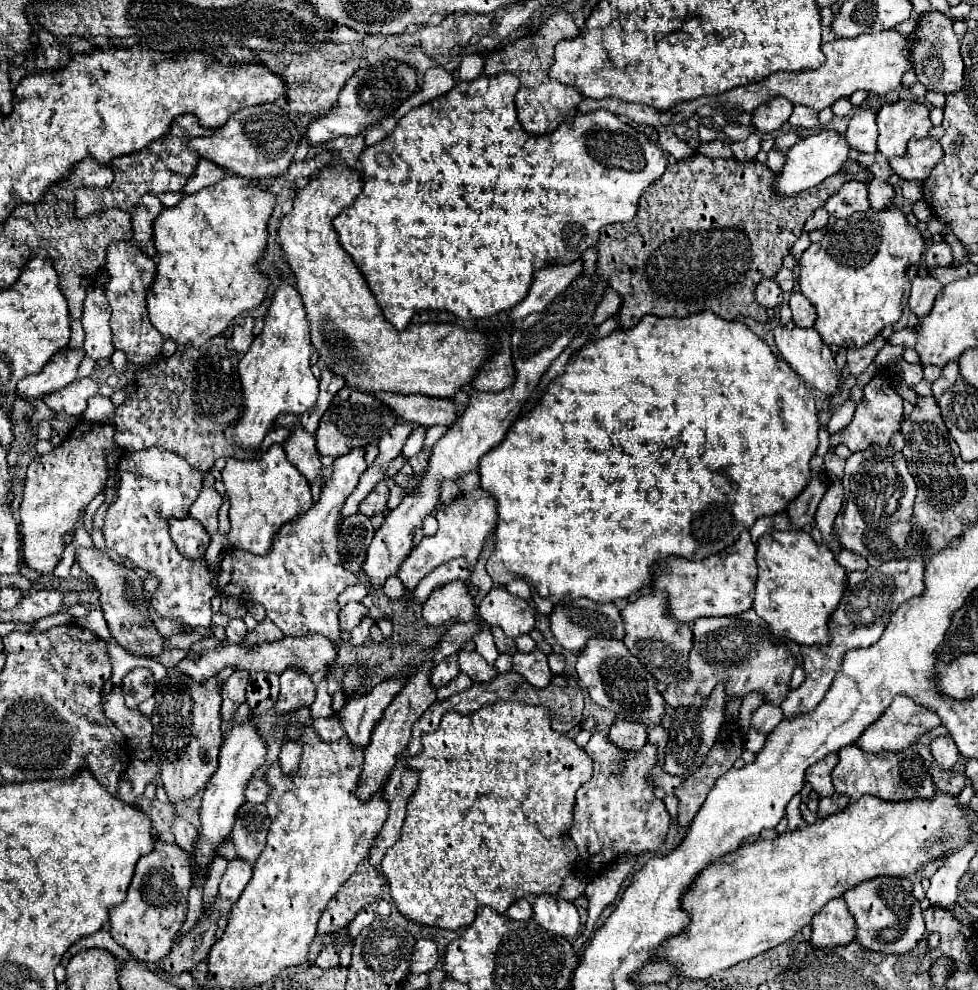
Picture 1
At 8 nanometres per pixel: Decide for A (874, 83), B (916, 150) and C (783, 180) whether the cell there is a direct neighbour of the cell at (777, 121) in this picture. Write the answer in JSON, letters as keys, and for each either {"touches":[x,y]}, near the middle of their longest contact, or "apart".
{"A":{"touches":[771,99]},"B":"apart","C":"apart"}

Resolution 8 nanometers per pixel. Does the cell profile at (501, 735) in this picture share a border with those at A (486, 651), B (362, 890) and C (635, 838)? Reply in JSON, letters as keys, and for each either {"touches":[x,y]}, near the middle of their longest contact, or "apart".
{"A":"apart","B":{"touches":[384,878]},"C":{"touches":[574,806]}}

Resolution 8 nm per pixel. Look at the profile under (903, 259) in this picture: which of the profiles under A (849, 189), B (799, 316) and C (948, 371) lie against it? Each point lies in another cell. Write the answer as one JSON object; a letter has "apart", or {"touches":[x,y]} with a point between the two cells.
{"A":{"touches":[854,212]},"B":{"touches":[812,305]},"C":"apart"}

